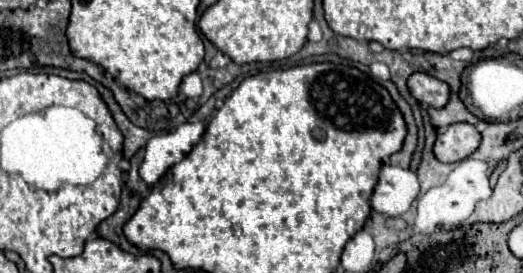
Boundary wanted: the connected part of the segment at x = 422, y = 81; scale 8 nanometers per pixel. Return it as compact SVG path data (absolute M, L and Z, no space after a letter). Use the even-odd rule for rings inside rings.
M426 72L410 74L408 90L420 104L428 104L432 108L442 108L448 102L448 84Z

